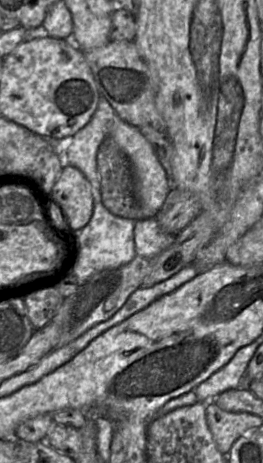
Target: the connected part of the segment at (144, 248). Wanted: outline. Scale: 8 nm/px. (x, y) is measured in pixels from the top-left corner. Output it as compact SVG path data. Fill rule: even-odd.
M155 217L135 220L136 255L153 258L168 248L174 242L175 236L163 230Z

